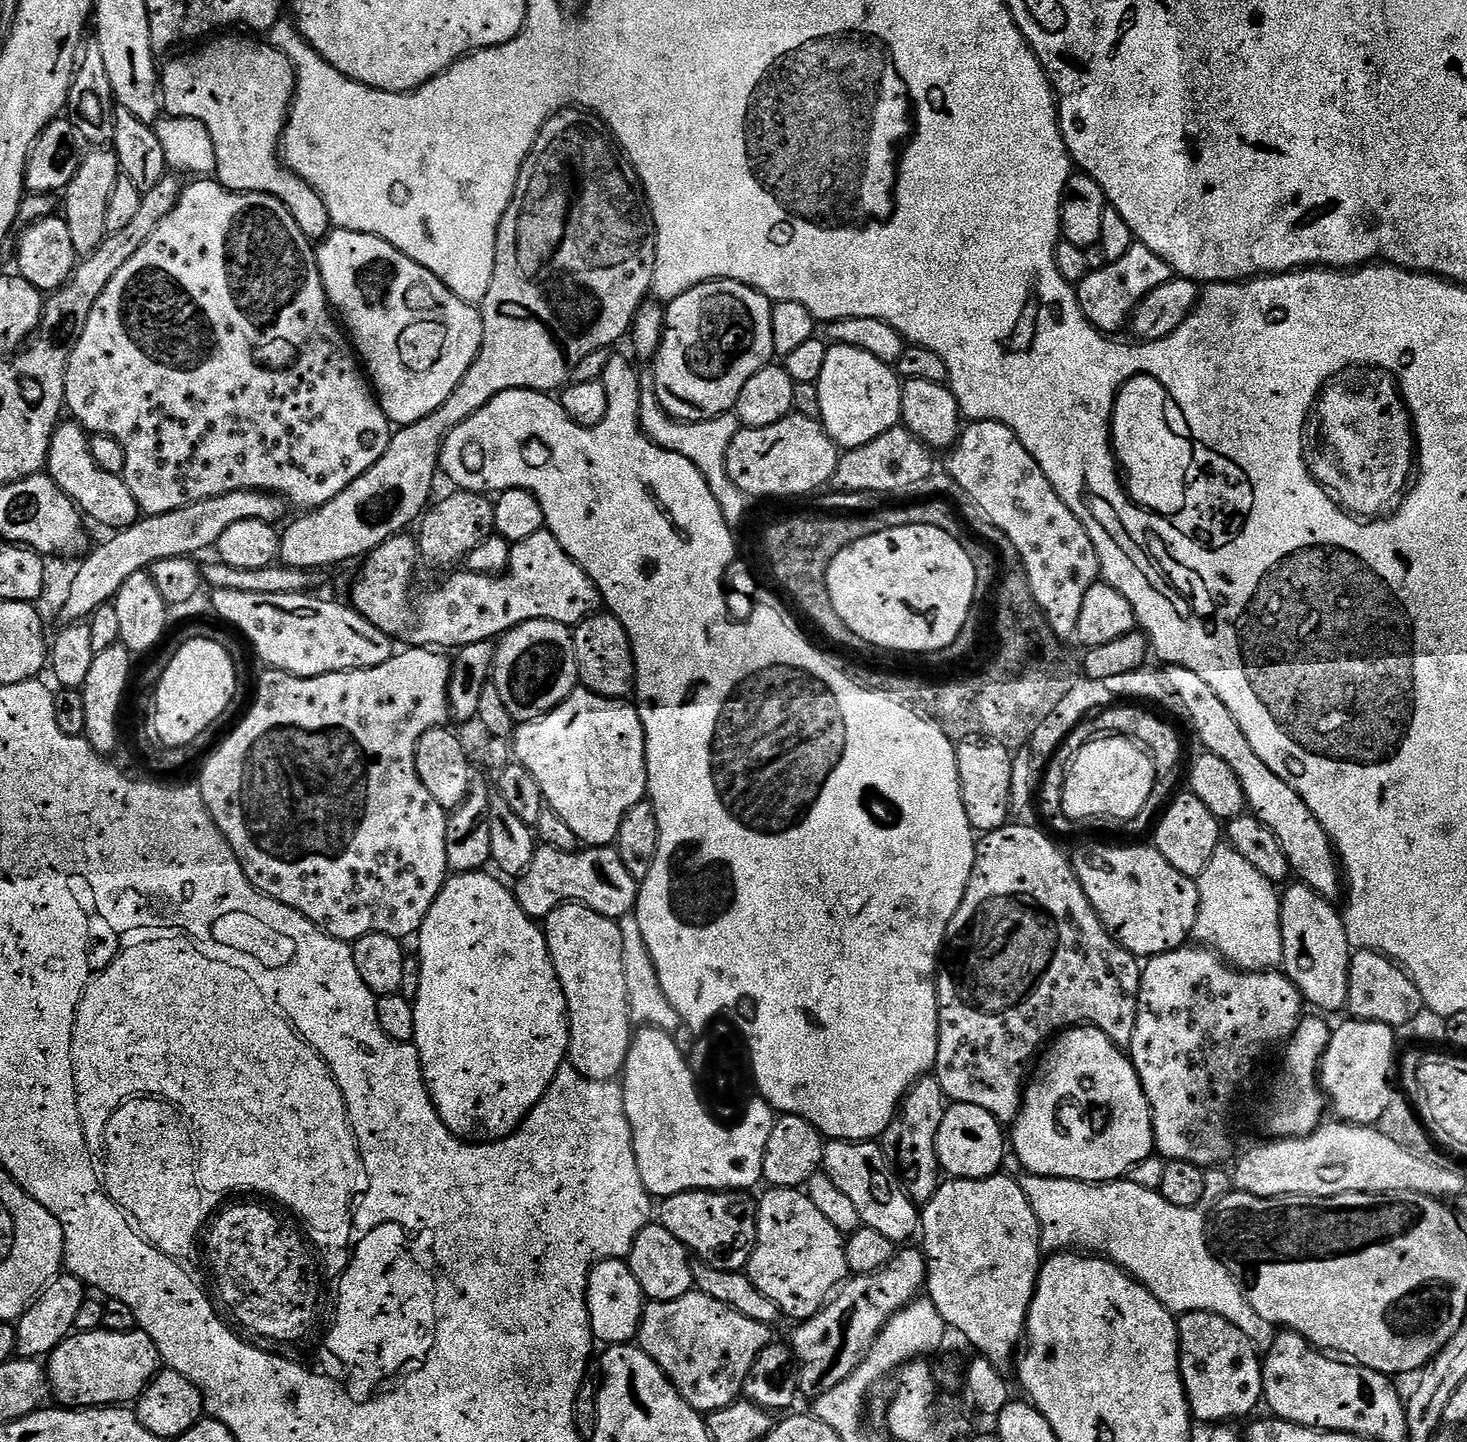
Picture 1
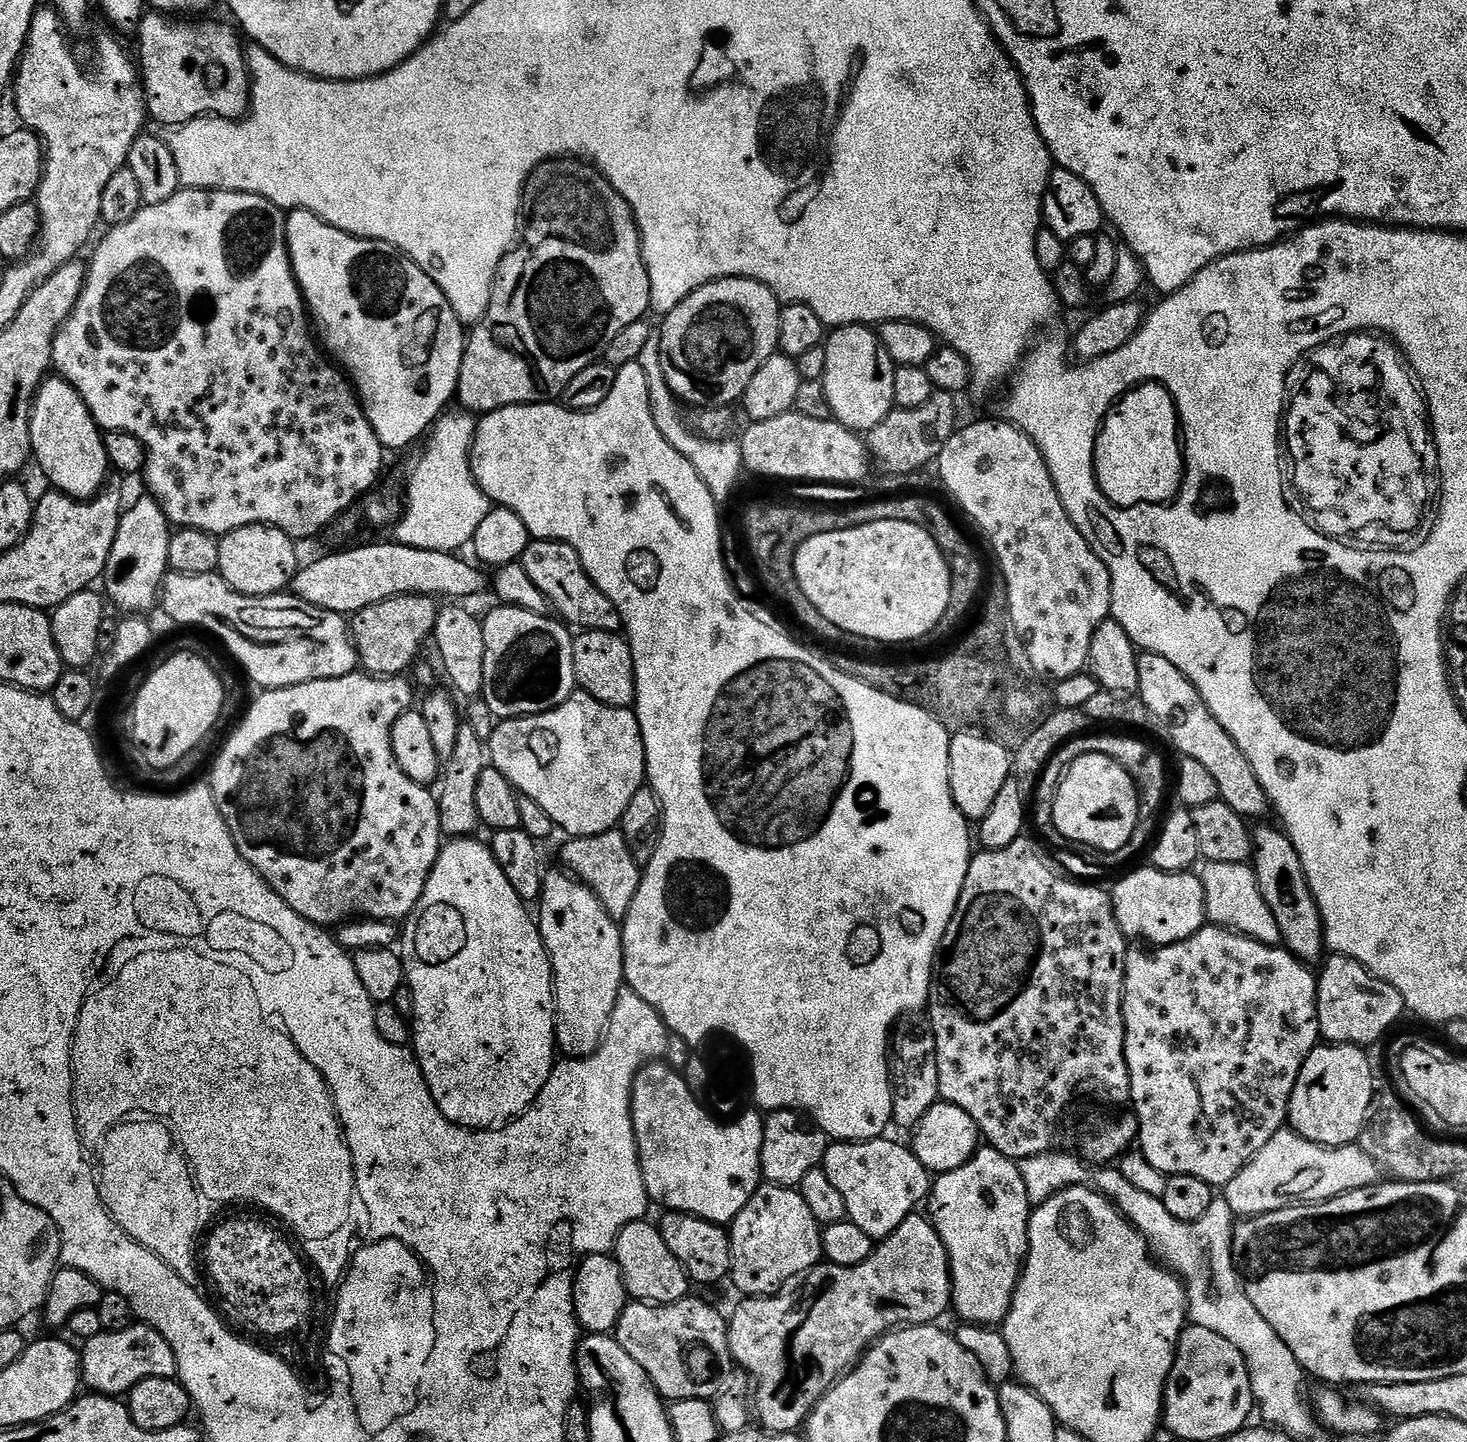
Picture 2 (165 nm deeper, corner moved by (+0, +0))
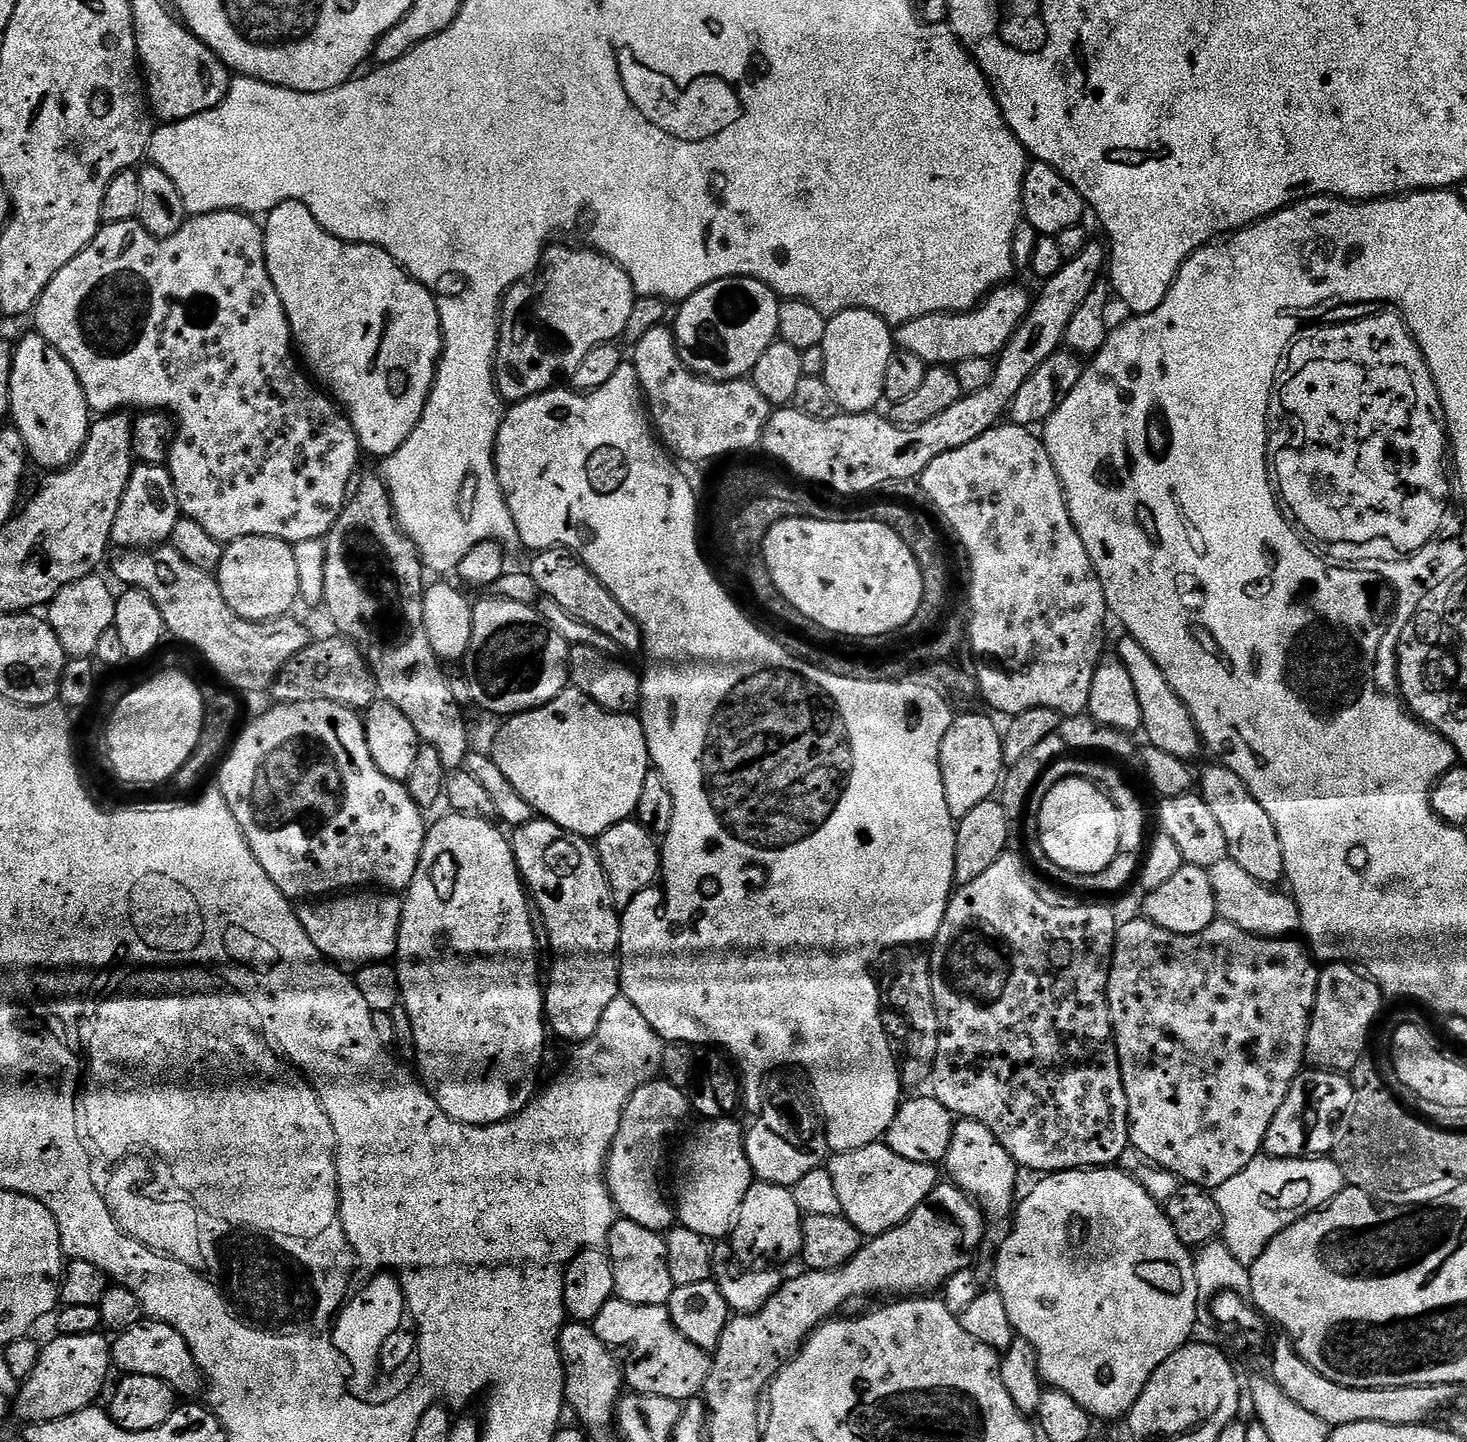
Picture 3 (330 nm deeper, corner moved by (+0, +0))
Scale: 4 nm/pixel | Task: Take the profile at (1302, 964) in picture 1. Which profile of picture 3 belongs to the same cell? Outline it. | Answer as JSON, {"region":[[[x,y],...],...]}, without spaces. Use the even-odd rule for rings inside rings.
{"region":[[[1219,762],[1212,763],[1198,776],[1198,795],[1204,799],[1206,806],[1210,806],[1222,831],[1226,833],[1228,859],[1238,862],[1238,866],[1242,866],[1246,874],[1258,878],[1258,882],[1269,886],[1279,885],[1279,880],[1281,883],[1285,879],[1282,842],[1278,842],[1278,830],[1274,830],[1274,822],[1270,822],[1270,814],[1262,810],[1258,798],[1250,794],[1246,782],[1242,782],[1242,778],[1234,774],[1234,770]]]}

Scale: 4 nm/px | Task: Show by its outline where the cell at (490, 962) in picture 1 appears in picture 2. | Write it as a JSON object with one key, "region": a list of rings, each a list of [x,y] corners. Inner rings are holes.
{"region":[[[479,839],[448,840],[441,847],[440,856],[432,867],[426,890],[418,898],[418,906],[408,915],[402,928],[402,939],[398,948],[404,962],[406,987],[414,994],[414,1019],[410,1024],[410,1044],[420,1063],[422,1074],[428,1083],[430,1094],[438,1110],[450,1122],[473,1130],[495,1130],[511,1124],[535,1102],[542,1086],[550,1078],[552,1069],[558,1063],[556,1046],[556,990],[552,978],[552,958],[549,956],[539,923],[528,913],[529,905],[518,896],[510,884],[510,879],[503,874],[502,866],[495,861],[491,847],[487,843],[479,844]]]}

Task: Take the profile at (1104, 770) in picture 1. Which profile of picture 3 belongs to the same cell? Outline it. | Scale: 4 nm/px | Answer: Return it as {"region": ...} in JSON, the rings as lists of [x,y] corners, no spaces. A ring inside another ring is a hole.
{"region":[[[1075,776],[1058,782],[1058,786],[1054,786],[1054,790],[1050,790],[1050,794],[1046,795],[1045,801],[1042,802],[1039,823],[1040,842],[1046,852],[1046,858],[1050,858],[1050,862],[1056,863],[1064,870],[1072,870],[1082,875],[1097,874],[1100,870],[1105,870],[1106,866],[1109,866],[1110,862],[1121,853],[1118,842],[1120,815],[1116,803],[1089,780]]]}

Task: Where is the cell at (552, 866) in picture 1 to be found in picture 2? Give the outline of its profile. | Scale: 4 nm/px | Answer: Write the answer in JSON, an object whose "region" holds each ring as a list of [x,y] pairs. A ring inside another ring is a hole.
{"region":[[[613,830],[565,841],[564,849],[560,852],[560,860],[565,865],[561,865],[600,899],[613,920],[623,921],[624,915],[630,910],[630,902],[634,902],[634,894],[638,894],[642,875],[641,865],[634,862],[624,835],[619,830]]]}

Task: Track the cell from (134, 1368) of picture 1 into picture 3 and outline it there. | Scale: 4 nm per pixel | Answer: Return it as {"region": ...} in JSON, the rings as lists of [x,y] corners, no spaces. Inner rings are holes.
{"region":[[[145,1319],[138,1326],[119,1333],[111,1341],[111,1346],[112,1362],[117,1373],[120,1371],[120,1374],[124,1376],[158,1378],[169,1384],[173,1392],[180,1398],[192,1398],[195,1397],[192,1395],[199,1388],[201,1391],[200,1368],[194,1362],[194,1354],[186,1342],[186,1338],[182,1338],[182,1334],[178,1334],[178,1330],[174,1330],[174,1326],[161,1320]]]}

